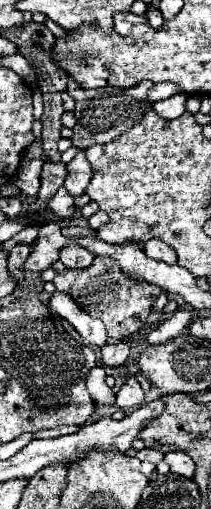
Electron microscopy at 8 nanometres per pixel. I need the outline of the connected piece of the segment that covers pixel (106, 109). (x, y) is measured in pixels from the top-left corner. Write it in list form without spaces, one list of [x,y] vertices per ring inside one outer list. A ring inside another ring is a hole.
[[[68,81],[68,93],[70,97],[76,101],[76,119],[78,123],[74,125],[74,135],[72,135],[72,145],[86,149],[90,145],[96,143],[108,143],[116,137],[120,137],[122,133],[126,133],[128,129],[132,129],[132,125],[136,125],[146,111],[152,109],[152,103],[148,101],[148,91],[154,89],[152,81],[140,81],[128,89],[120,89],[120,87],[102,87],[102,89],[82,89],[76,85],[76,81]]]

